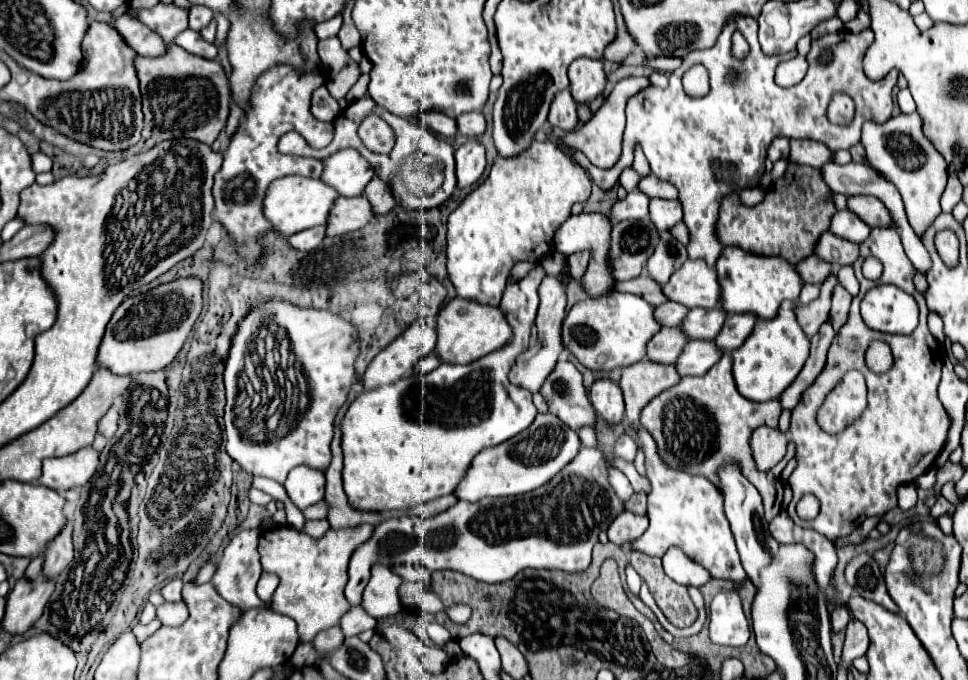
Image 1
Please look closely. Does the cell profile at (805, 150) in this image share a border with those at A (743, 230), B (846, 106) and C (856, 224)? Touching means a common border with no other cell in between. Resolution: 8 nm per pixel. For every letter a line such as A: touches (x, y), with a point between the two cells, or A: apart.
A: touches (804, 165)
B: apart
C: apart

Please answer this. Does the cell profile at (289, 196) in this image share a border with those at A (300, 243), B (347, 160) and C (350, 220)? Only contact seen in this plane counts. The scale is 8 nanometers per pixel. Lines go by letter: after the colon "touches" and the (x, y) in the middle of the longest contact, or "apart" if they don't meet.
A: touches (306, 229)
B: touches (329, 186)
C: touches (330, 209)

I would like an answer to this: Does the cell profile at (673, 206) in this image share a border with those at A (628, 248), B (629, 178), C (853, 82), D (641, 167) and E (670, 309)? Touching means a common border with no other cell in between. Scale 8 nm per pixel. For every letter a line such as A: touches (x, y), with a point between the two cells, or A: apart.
A: touches (654, 225)
B: apart
C: touches (682, 209)
D: apart
E: apart

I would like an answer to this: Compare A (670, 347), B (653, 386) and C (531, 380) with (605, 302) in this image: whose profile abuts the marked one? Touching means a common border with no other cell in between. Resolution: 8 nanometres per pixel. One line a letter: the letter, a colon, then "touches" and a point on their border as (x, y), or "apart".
A: touches (649, 340)
B: touches (633, 363)
C: touches (560, 333)

